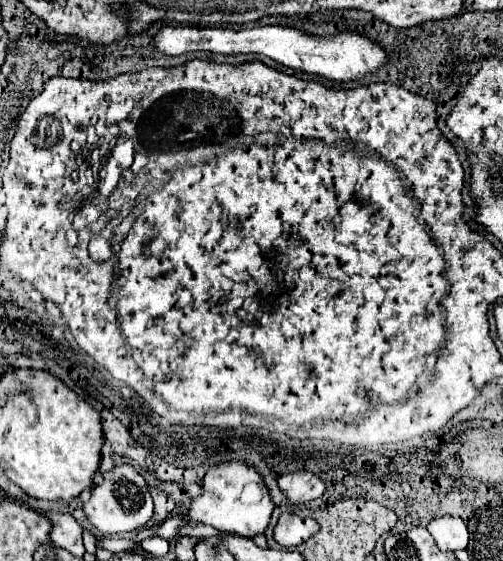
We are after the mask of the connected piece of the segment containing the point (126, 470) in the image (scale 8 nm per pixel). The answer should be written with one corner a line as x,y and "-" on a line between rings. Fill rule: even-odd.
117,464
107,474
103,474
103,482
95,484
91,490
89,502
83,506
89,522
101,530
103,534
123,534
143,528
153,516
153,498
149,494
149,486
143,476
131,464
-
115,492
127,492
127,510
121,506
119,496

